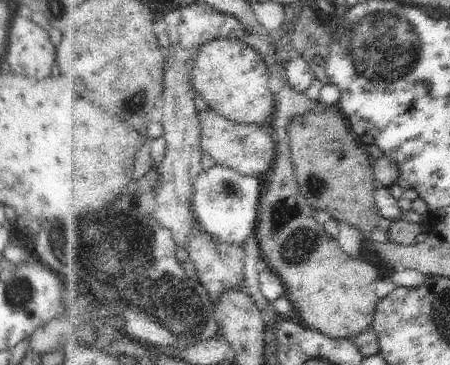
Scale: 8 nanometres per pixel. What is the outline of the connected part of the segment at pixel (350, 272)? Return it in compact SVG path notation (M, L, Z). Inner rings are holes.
M276 50L272 55L276 62L271 63L270 73L283 82L283 88L276 95L278 107L276 116L273 118L271 128L277 140L277 157L274 164L274 177L272 182L265 187L261 204L261 217L257 234L257 240L260 246L260 252L265 259L266 266L274 271L283 280L287 287L287 295L291 298L295 311L300 316L302 323L310 329L322 331L332 338L356 340L364 333L370 331L377 318L377 310L381 304L378 297L378 287L376 281L380 279L380 269L372 265L370 261L364 261L362 257L354 259L352 255L346 253L337 238L334 238L327 230L324 224L318 223L316 219L316 210L310 204L310 201L302 194L301 186L297 177L297 170L293 159L293 146L290 135L290 125L296 121L296 117L304 117L312 111L324 106L320 100L313 100L308 94L298 93L290 83L288 83L287 70L281 67Z

